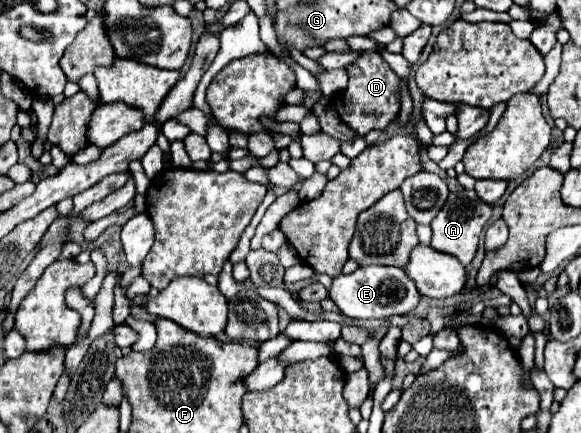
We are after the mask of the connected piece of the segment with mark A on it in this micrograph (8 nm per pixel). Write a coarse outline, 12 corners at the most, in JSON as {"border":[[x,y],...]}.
{"border":[[475,191],[449,193],[431,247],[467,267],[491,207]]}

